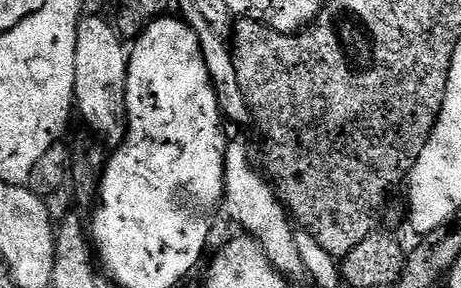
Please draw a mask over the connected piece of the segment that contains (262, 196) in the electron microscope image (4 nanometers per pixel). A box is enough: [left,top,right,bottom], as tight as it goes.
[223,141,296,267]

